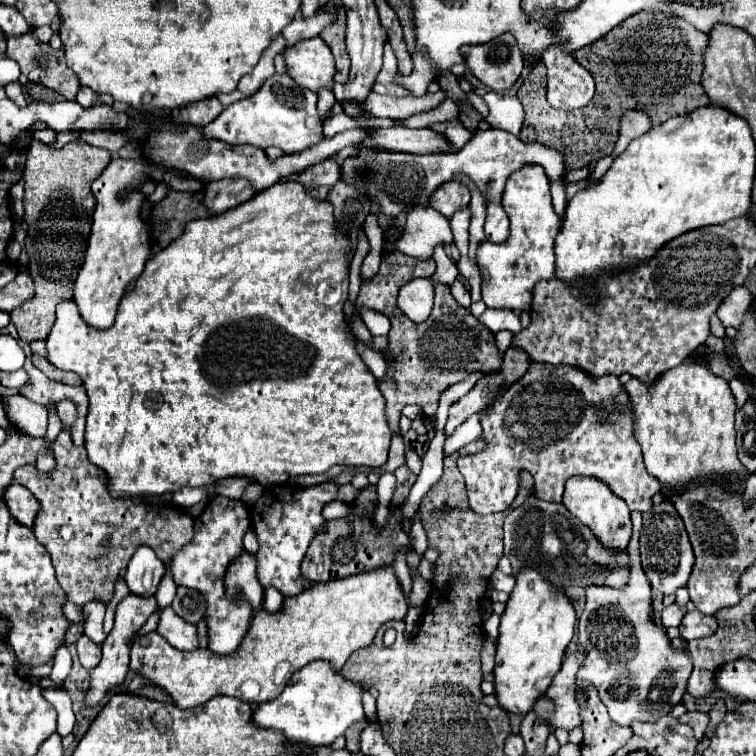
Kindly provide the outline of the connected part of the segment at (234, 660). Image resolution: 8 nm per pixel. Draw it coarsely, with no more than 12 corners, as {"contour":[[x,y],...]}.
{"contour":[[390,570],[312,584],[258,612],[230,656],[158,632],[130,670],[182,710],[260,704],[314,660],[336,672],[404,620]]}

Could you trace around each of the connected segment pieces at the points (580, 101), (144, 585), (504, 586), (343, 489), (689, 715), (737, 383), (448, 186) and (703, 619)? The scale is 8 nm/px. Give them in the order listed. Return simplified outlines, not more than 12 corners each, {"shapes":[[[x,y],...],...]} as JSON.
{"shapes":[[[544,50],[548,102],[584,108],[594,78],[568,52]],[[140,546],[126,568],[132,594],[150,598],[166,564]],[[500,570],[490,576],[494,590],[512,592],[516,578]],[[352,484],[340,486],[338,500],[352,504],[358,494],[358,488]],[[686,712],[678,720],[690,724],[698,738],[704,736],[708,716]],[[740,377],[729,382],[737,408],[743,407],[750,395]],[[450,180],[436,188],[428,204],[452,218],[470,202],[468,186]],[[692,610],[684,614],[680,636],[686,642],[716,632],[714,616]]]}

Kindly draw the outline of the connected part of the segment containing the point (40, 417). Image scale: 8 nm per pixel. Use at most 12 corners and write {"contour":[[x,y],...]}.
{"contour":[[14,394],[2,398],[18,430],[46,438],[48,410]]}

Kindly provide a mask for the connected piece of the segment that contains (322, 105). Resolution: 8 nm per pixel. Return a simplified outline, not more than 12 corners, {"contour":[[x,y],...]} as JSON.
{"contour":[[320,88],[318,92],[318,112],[322,120],[330,114],[334,106],[332,90]]}

